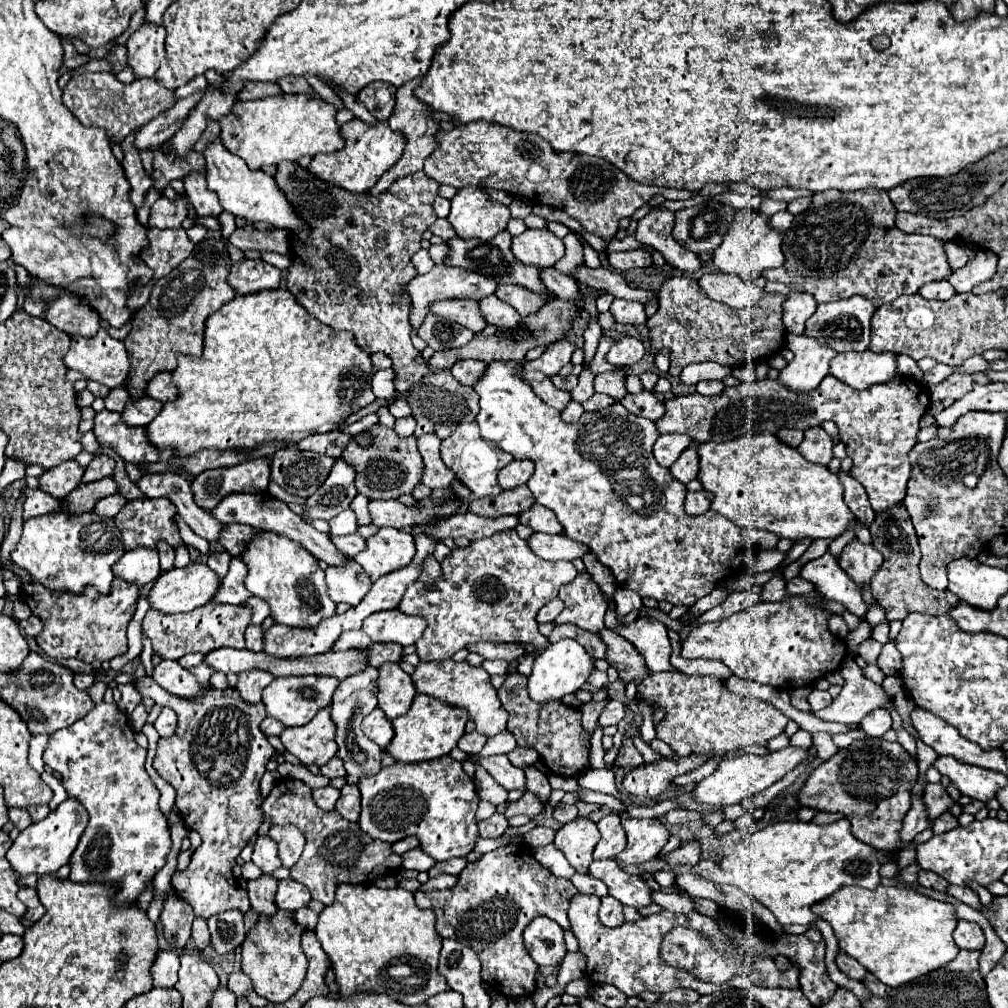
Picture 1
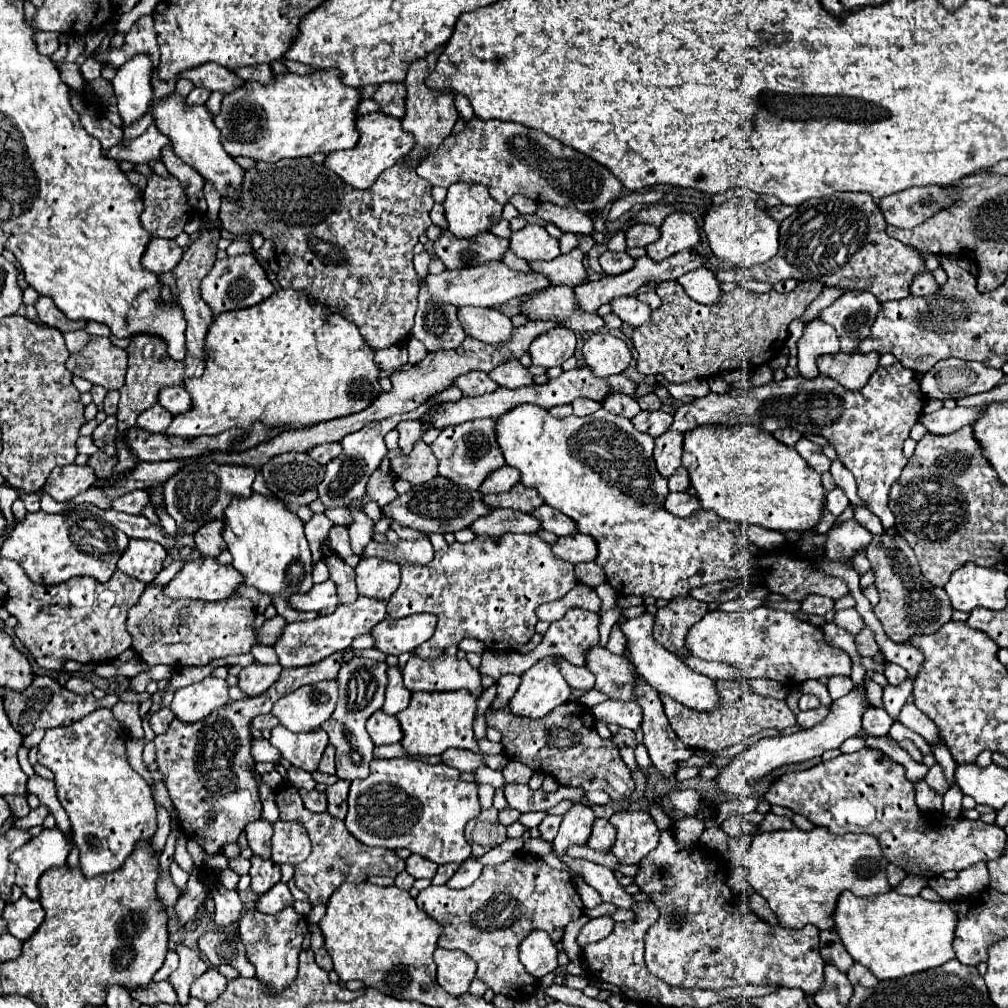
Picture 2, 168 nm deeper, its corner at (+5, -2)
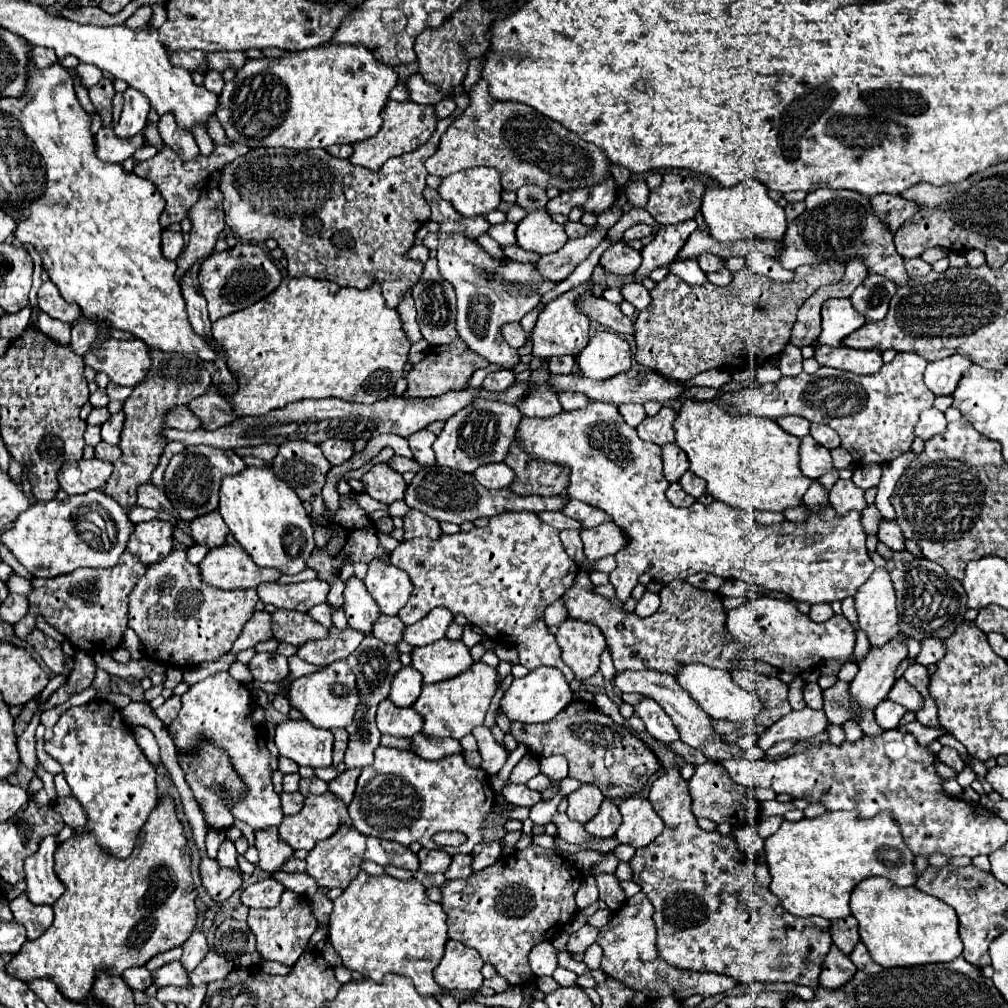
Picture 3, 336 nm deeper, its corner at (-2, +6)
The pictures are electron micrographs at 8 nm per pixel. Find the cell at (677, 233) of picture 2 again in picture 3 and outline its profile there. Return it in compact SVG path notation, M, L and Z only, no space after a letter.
M686 220L674 226L662 226L650 244L642 248L642 264L638 268L638 276L648 276L652 270L670 264L678 250L684 246L686 238L696 230L696 220Z

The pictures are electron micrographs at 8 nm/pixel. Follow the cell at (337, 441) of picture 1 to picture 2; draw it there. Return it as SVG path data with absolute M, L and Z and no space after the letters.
M331 442L331 444L321 444L321 446L315 446L309 450L309 456L319 462L319 464L329 464L331 460L335 460L337 456L341 454L341 446L339 442Z

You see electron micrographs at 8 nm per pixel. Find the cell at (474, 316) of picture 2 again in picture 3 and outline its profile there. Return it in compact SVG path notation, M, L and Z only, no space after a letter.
M520 322L504 324L504 328L502 328L502 336L504 336L504 340L506 340L512 348L522 348L524 342L526 342L526 334L524 334Z

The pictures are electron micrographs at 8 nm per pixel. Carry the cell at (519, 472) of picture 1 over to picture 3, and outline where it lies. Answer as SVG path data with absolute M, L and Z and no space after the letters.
M504 462L498 464L486 464L480 466L474 472L474 478L484 486L484 488L508 488L510 482L514 480L512 468L508 468Z

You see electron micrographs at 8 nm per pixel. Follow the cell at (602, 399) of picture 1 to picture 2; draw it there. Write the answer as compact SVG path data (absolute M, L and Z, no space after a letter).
M585 398L573 400L571 406L573 406L573 414L575 414L575 416L589 416L589 414L595 412L597 408L601 408L601 404L597 404L597 402L593 402L593 400L585 400Z

